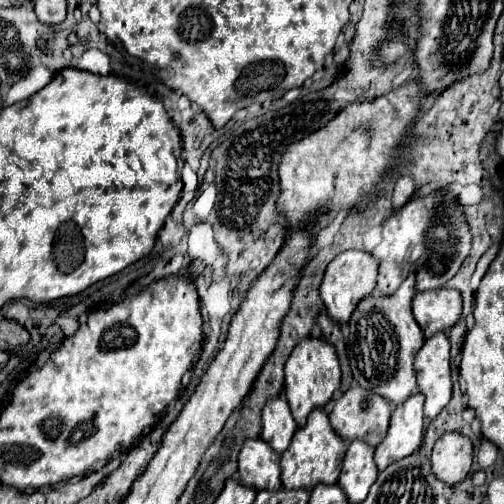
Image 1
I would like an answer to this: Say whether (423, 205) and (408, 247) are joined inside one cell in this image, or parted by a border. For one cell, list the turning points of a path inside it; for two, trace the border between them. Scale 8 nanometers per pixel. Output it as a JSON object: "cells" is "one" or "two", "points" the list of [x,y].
{"cells":"one","points":[[414,227]]}

